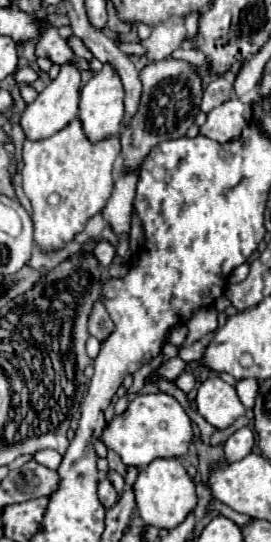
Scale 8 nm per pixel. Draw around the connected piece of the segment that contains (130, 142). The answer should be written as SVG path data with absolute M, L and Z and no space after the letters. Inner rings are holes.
M174 57L150 61L146 67L140 69L140 81L142 81L142 95L138 111L136 115L132 115L128 123L124 123L124 129L120 133L124 173L138 171L150 149L154 149L160 141L184 137L200 111L198 105L202 103L204 93L202 79L196 67L188 61Z

